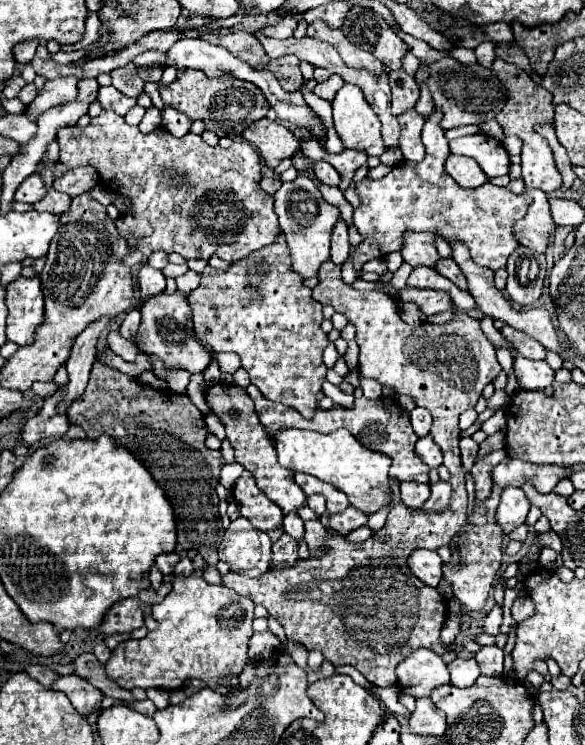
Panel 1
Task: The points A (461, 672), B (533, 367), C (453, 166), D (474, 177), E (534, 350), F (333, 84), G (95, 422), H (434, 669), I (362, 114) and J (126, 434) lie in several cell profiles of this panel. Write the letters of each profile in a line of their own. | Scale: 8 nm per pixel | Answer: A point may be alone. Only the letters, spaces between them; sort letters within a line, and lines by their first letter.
A
B
C D
E
F
G J
H
I

